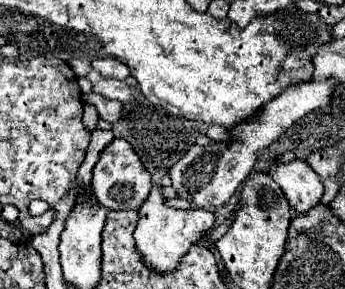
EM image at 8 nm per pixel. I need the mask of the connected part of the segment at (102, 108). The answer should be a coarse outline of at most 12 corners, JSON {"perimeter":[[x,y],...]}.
{"perimeter":[[94,92],[84,94],[86,104],[94,104],[106,122],[120,118],[118,100],[106,100]]}

